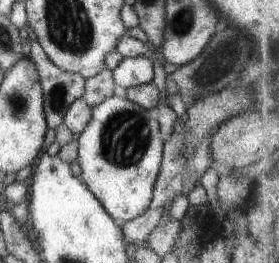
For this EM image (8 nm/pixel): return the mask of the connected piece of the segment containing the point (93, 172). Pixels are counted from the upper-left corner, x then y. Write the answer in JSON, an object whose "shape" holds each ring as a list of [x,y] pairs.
{"shape":[[[111,96],[105,98],[99,106],[91,110],[91,120],[85,130],[79,134],[77,162],[83,171],[82,182],[86,188],[97,198],[103,209],[111,219],[119,225],[127,223],[137,216],[141,216],[149,208],[153,198],[154,185],[162,164],[162,134],[155,111],[141,108],[127,99]]]}

